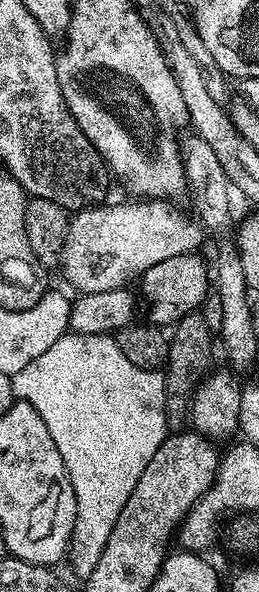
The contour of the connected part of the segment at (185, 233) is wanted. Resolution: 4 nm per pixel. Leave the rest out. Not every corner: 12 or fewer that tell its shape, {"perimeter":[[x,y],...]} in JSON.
{"perimeter":[[164,200],[71,215],[62,271],[85,294],[181,253],[197,223]]}

